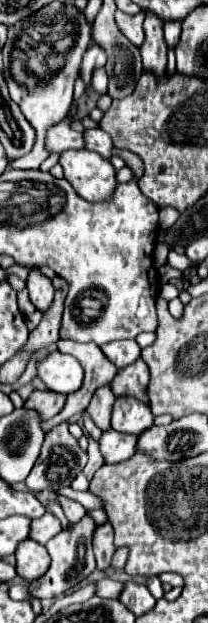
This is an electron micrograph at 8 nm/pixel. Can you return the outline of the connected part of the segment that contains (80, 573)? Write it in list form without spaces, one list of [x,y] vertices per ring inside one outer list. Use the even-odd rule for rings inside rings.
[[[84,516],[76,526],[68,526],[68,530],[62,530],[58,536],[54,536],[46,544],[48,554],[52,556],[52,564],[50,564],[48,572],[42,578],[38,578],[38,580],[34,580],[30,584],[30,594],[34,598],[56,598],[56,596],[62,596],[66,590],[70,590],[76,584],[80,584],[96,568],[94,554],[92,554],[94,530],[96,530],[96,524],[92,522],[92,518]]]

